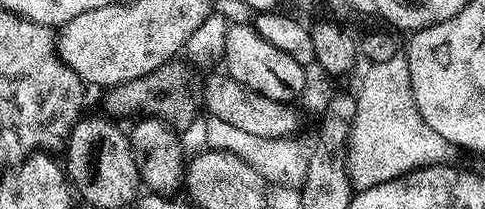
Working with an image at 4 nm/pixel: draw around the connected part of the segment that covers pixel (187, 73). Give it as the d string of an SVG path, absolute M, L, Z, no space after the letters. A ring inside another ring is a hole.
M171 59L141 78L110 87L104 93L106 94L105 106L107 108L105 110L112 115L119 114L121 116L129 116L137 110L143 110L142 112L161 117L165 124L178 132L184 132L192 126L199 104L197 94L199 80L194 70L196 71L194 65L186 59Z

